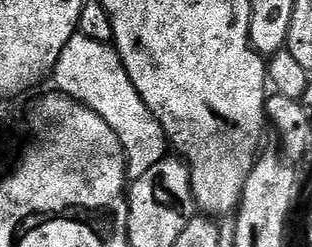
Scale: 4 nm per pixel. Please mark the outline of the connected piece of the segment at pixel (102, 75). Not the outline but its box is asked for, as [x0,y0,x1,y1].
[54,34,169,181]

